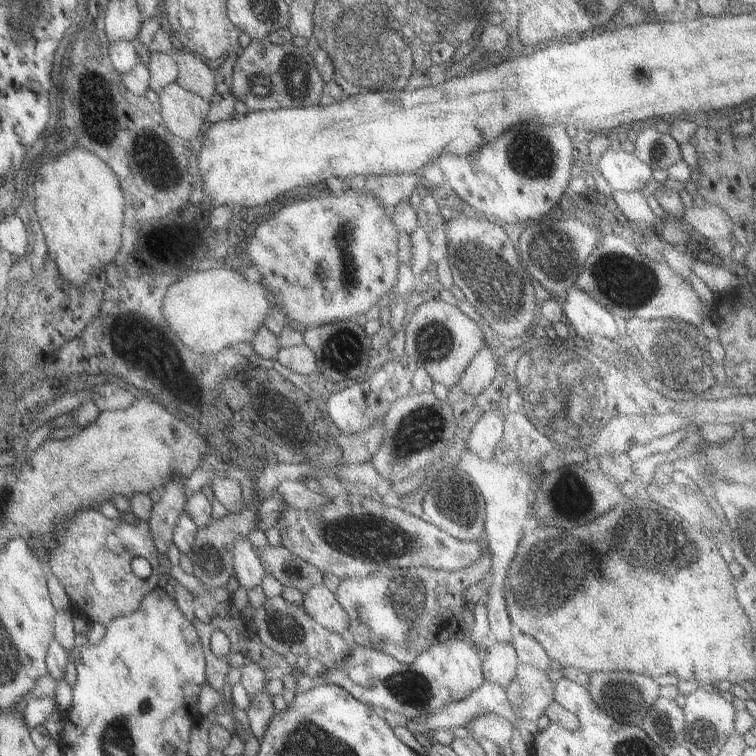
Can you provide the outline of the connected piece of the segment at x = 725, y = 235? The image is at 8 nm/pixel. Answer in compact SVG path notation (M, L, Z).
M709 203L701 207L693 205L684 208L681 220L687 228L693 228L712 242L722 239L729 241L733 230L732 222L726 215L726 211Z

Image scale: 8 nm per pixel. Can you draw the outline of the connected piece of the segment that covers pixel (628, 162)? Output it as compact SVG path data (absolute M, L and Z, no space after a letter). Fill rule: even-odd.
M619 147L603 151L595 169L613 191L640 191L652 179L652 168L648 164L643 164L633 153L621 151Z

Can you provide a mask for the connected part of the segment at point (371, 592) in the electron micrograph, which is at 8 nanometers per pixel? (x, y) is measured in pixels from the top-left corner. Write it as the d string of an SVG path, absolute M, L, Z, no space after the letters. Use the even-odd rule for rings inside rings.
M483 548L471 566L459 570L379 566L367 576L345 578L339 581L334 593L335 602L349 616L349 626L340 634L351 644L381 651L400 665L411 664L425 648L440 639L438 630L447 625L449 618L460 618L463 592L481 580L487 570L490 570L490 554L488 548ZM415 596L423 596L421 602Z

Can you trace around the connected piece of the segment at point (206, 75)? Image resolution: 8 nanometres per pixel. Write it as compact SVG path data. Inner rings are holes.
M183 48L175 53L174 61L178 70L177 86L203 100L211 100L215 94L214 71L205 65L203 59Z

